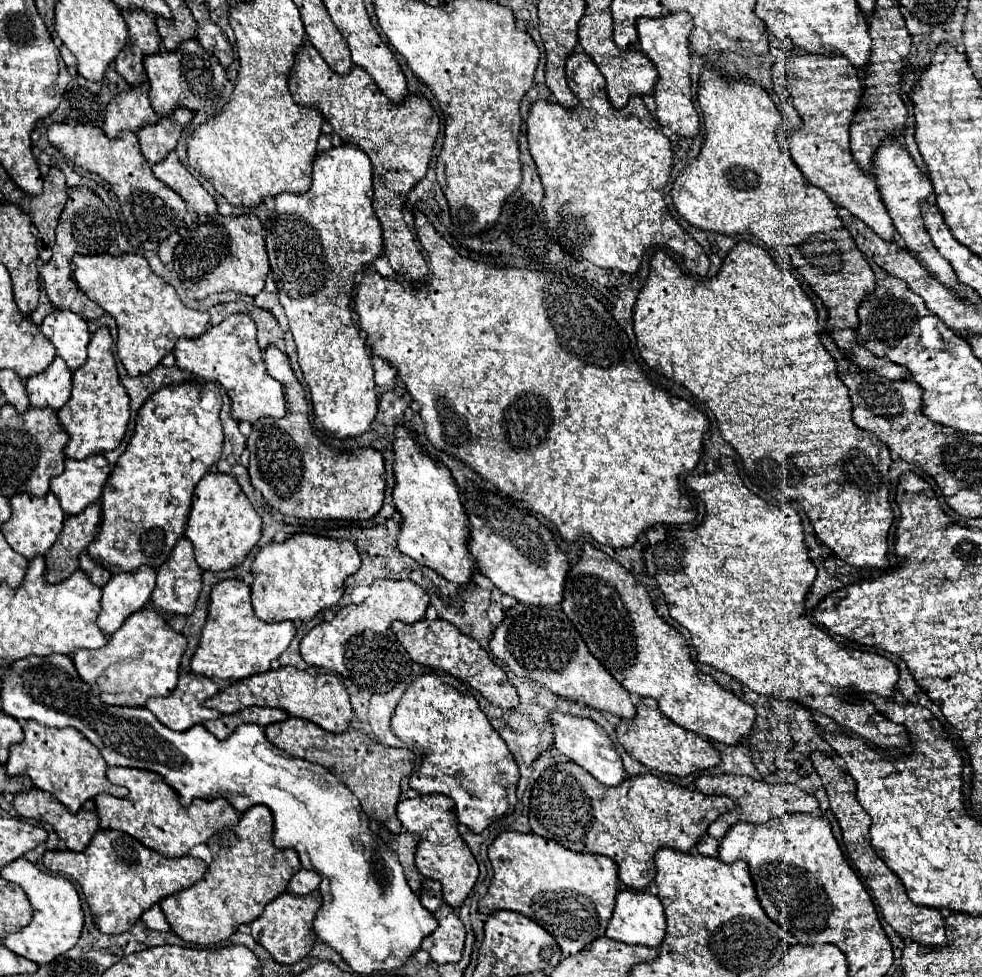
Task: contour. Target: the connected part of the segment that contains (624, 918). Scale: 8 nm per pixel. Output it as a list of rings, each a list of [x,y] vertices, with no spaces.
[[[621,891],[617,895],[613,917],[607,925],[607,937],[615,941],[625,941],[629,945],[645,945],[645,947],[659,947],[665,939],[665,913],[663,905],[655,895],[645,891]]]

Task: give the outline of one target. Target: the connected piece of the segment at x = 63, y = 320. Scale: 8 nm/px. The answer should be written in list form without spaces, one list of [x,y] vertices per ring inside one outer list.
[[[53,311],[41,323],[41,333],[53,343],[57,357],[61,357],[71,371],[85,365],[89,331],[83,317],[73,311]]]

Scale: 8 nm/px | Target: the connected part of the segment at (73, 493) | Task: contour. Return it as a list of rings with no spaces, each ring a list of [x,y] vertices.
[[[103,453],[87,459],[65,461],[65,471],[51,479],[51,491],[59,499],[65,515],[79,515],[83,509],[99,501],[111,467]]]

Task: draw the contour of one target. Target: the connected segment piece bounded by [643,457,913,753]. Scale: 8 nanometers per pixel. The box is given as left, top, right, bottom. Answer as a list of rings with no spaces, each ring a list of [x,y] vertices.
[[[721,457],[719,463],[717,463],[717,471],[715,473],[709,473],[709,475],[703,475],[703,477],[687,477],[687,483],[693,491],[697,491],[697,495],[701,497],[701,501],[705,503],[705,521],[695,527],[695,529],[675,529],[673,527],[669,529],[669,535],[665,541],[657,543],[657,545],[649,545],[643,553],[643,559],[645,559],[645,565],[647,565],[647,571],[649,575],[653,575],[665,595],[665,601],[669,605],[669,615],[681,623],[689,633],[691,633],[691,643],[697,651],[697,661],[703,663],[703,665],[709,665],[717,671],[723,671],[735,679],[739,679],[743,685],[747,685],[749,689],[753,689],[755,693],[759,695],[771,695],[771,697],[781,697],[781,699],[791,699],[791,701],[797,701],[799,705],[807,707],[807,709],[813,709],[813,711],[819,711],[821,715],[827,715],[831,717],[837,725],[841,727],[849,727],[855,735],[863,737],[867,743],[873,743],[877,749],[899,749],[903,753],[911,753],[913,749],[913,743],[909,739],[909,733],[903,725],[899,723],[893,723],[889,721],[887,717],[883,717],[883,713],[879,713],[875,709],[875,705],[871,701],[865,699],[865,695],[879,695],[887,701],[893,699],[893,691],[897,691],[897,681],[899,681],[899,669],[893,661],[889,661],[887,657],[883,655],[877,655],[877,653],[869,653],[869,651],[859,651],[859,649],[853,649],[853,647],[847,647],[847,645],[841,645],[837,643],[833,637],[827,637],[825,631],[821,631],[819,627],[811,625],[811,621],[807,619],[805,615],[805,599],[807,595],[811,593],[811,587],[813,587],[813,581],[817,577],[817,567],[813,565],[813,561],[809,559],[809,553],[807,553],[807,547],[805,547],[805,535],[803,535],[803,523],[801,523],[801,517],[799,513],[789,507],[789,505],[773,505],[773,503],[767,503],[763,501],[761,497],[753,495],[745,483],[741,481],[739,473],[737,473],[737,467],[733,463],[733,459],[729,457]]]

